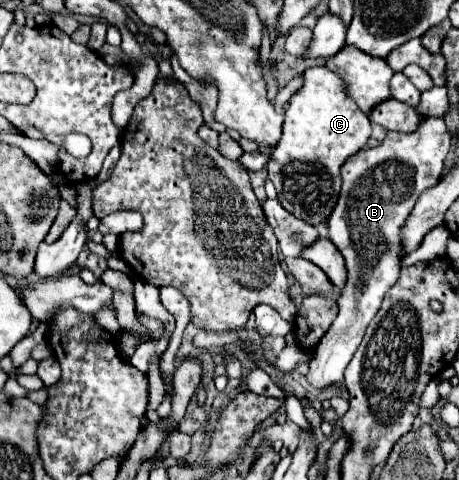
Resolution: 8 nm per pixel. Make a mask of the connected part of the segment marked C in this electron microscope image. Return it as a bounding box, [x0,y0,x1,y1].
[268,66,370,226]

